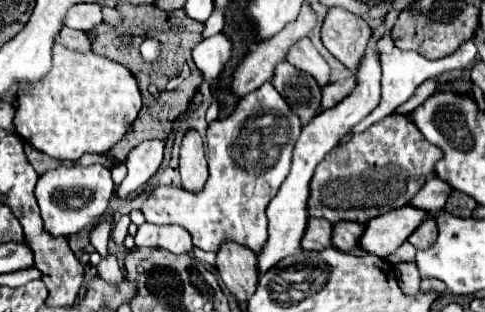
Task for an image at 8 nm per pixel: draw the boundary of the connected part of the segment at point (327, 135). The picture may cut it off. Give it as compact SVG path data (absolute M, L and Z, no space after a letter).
M382 21L380 25L372 27L372 37L370 43L366 47L366 53L358 65L356 71L356 87L352 89L352 93L348 97L344 97L338 105L334 105L332 109L316 115L316 119L312 119L304 129L300 139L296 141L294 147L294 159L292 159L292 169L288 173L288 177L284 179L284 183L280 185L280 191L276 193L276 197L268 203L266 207L266 215L268 215L268 243L264 245L264 251L256 257L258 263L258 273L264 273L268 269L272 269L280 259L296 253L300 249L300 241L304 237L306 231L306 223L308 223L308 183L312 179L312 173L316 169L316 165L332 151L338 147L338 143L342 141L342 137L358 123L362 121L380 101L380 61L378 61L378 41L382 39L386 31L386 21Z

